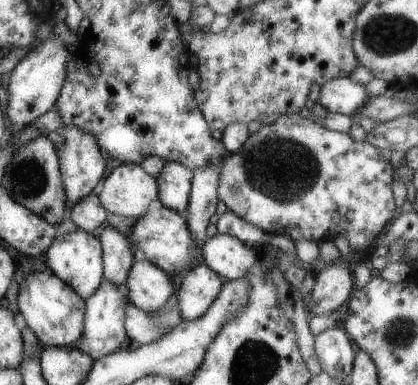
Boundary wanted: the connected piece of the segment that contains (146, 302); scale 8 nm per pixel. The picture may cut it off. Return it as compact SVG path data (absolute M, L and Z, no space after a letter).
M147 260L134 261L126 279L128 301L145 313L154 313L176 291L175 279Z

